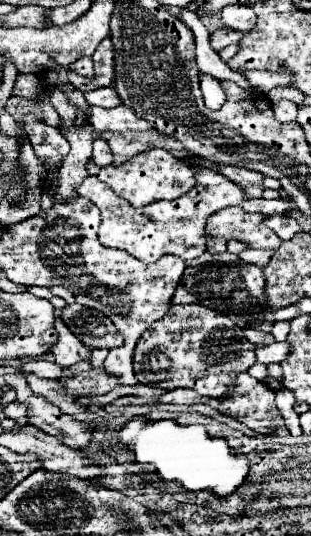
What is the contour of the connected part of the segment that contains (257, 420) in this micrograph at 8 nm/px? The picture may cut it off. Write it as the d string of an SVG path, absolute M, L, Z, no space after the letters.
M247 372L238 374L236 382L235 394L230 393L226 401L218 401L216 397L206 397L204 401L216 411L240 419L256 433L286 433L275 404L275 391Z

